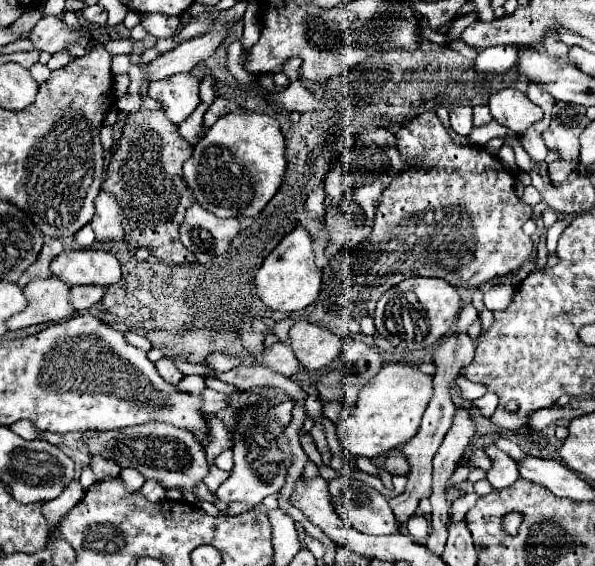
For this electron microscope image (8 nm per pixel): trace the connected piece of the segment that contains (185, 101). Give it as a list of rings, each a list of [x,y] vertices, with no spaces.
[[[178,73],[166,77],[164,81],[152,81],[148,95],[152,95],[162,105],[166,117],[174,125],[180,125],[200,105],[198,85],[200,81],[190,73]]]

